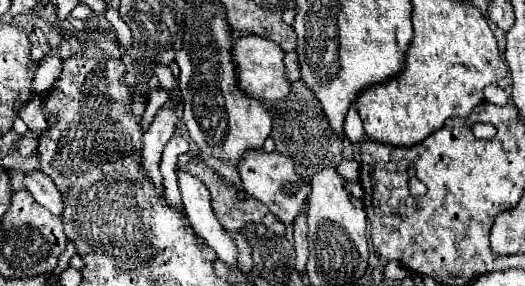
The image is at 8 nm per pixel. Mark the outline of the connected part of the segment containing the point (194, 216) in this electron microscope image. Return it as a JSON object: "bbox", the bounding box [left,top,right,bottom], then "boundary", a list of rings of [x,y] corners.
{"bbox":[177,172,237,270],"boundary":[[[177,172],[179,188],[183,196],[183,206],[189,222],[193,224],[195,232],[207,240],[207,244],[217,252],[219,260],[223,260],[231,270],[237,270],[235,258],[237,248],[231,236],[223,230],[219,220],[215,218],[211,210],[211,196],[205,184],[201,184],[199,178],[187,172]]]}

